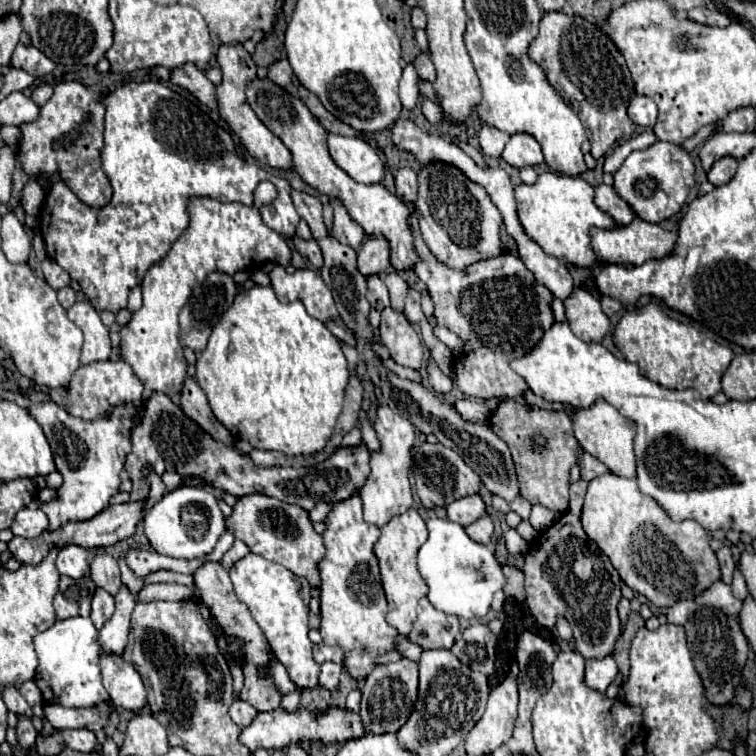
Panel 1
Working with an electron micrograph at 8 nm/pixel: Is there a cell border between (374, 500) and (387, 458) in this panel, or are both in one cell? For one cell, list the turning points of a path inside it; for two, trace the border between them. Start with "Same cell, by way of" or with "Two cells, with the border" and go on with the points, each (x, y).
Same cell, by way of (378, 498)

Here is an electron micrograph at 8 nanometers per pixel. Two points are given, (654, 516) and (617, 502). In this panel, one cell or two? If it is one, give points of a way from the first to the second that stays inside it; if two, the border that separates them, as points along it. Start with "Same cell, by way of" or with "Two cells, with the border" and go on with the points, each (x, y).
Same cell, by way of (635, 517)

